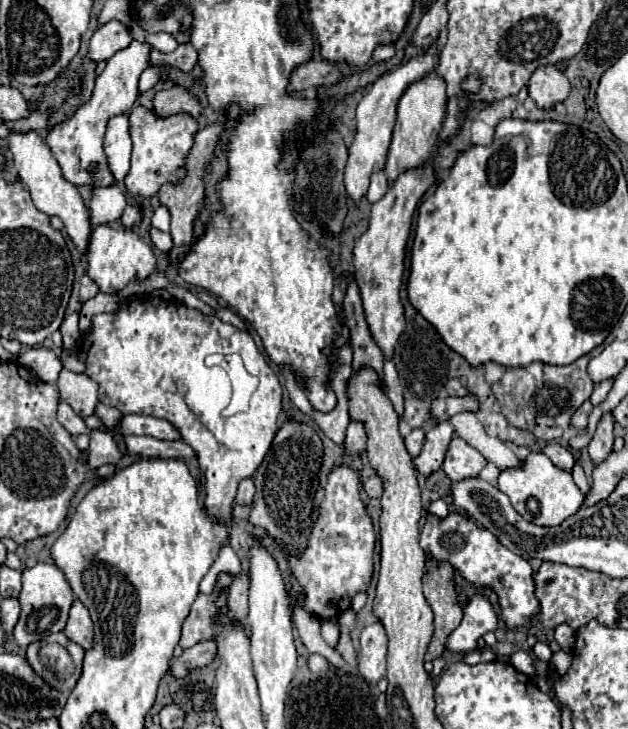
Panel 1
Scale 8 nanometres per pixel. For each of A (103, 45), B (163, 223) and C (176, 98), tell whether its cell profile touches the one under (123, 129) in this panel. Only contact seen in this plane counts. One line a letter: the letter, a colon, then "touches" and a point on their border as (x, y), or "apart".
A: apart
B: apart
C: apart

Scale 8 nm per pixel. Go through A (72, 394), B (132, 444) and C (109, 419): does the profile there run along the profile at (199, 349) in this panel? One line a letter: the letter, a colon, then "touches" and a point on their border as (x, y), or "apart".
A: touches (97, 385)
B: touches (190, 446)
C: touches (112, 406)

